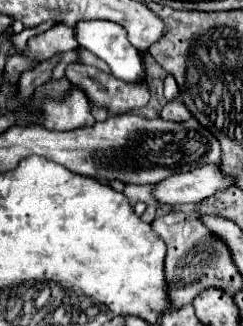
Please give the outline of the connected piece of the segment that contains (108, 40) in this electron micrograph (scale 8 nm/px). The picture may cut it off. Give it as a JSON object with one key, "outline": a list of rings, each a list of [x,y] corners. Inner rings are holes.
{"outline":[[[82,20],[74,26],[76,40],[82,48],[104,60],[112,76],[124,82],[138,82],[142,70],[142,58],[138,50],[128,42],[126,30],[106,20]]]}

